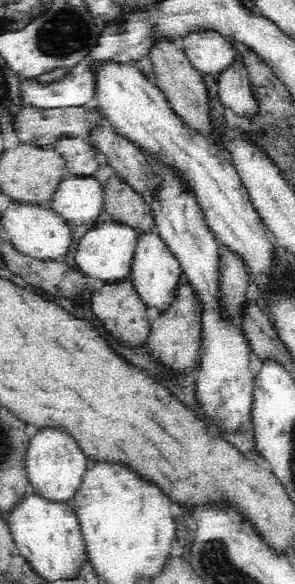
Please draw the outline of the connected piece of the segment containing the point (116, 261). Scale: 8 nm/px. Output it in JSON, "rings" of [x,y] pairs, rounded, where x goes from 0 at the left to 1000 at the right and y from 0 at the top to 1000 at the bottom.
{"rings":[[[336,378],[295,387],[288,402],[258,420],[254,457],[339,488],[397,483],[441,473],[441,455],[451,447],[454,421],[464,413],[464,394],[444,385],[424,385],[407,378]]]}

